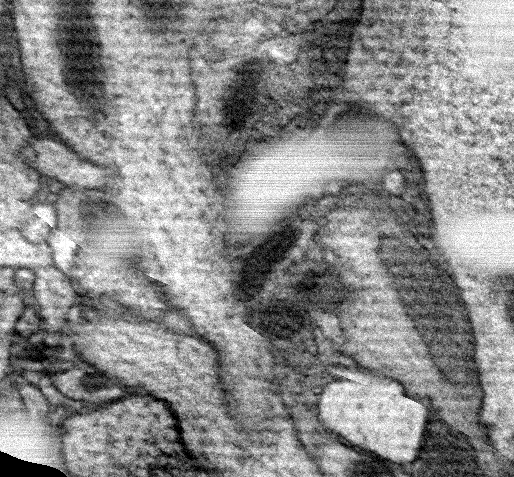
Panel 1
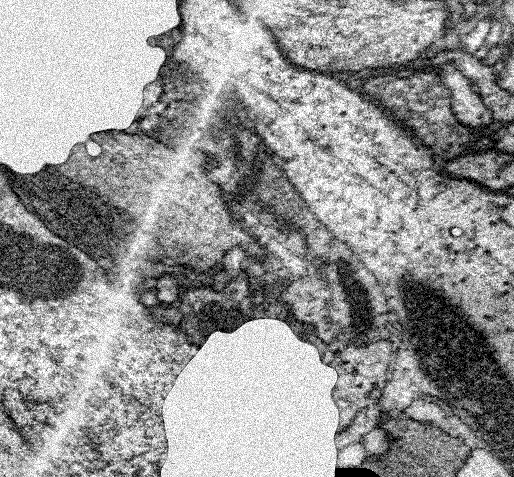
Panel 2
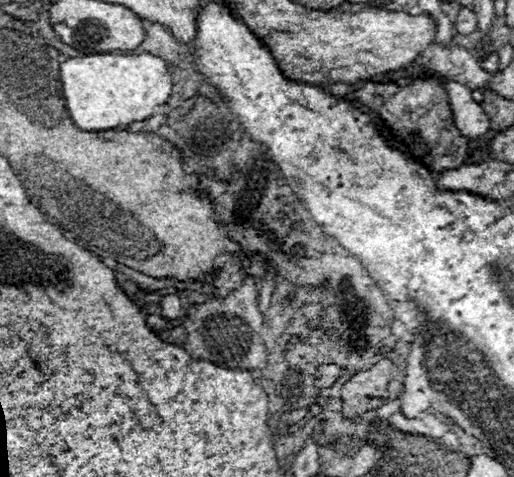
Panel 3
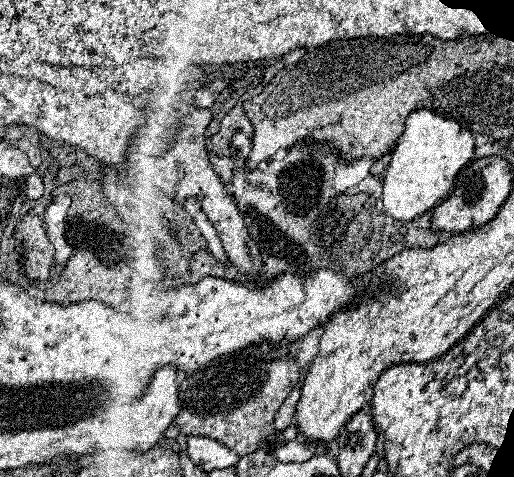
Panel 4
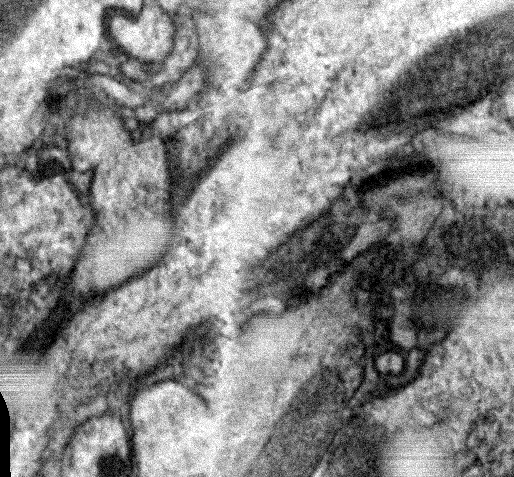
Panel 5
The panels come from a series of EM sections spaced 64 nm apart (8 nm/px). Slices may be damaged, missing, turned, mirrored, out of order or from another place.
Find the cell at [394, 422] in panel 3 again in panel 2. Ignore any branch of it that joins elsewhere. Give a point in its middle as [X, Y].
[421, 411]

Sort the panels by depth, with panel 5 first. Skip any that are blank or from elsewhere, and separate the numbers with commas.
5, 2, 3, 1, 4

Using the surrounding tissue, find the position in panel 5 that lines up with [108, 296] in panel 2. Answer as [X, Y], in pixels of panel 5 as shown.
[376, 416]

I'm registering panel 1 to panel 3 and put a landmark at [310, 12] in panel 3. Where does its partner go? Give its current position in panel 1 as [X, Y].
[164, 399]

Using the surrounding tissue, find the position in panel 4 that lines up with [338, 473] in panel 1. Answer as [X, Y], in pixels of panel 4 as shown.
[473, 209]

